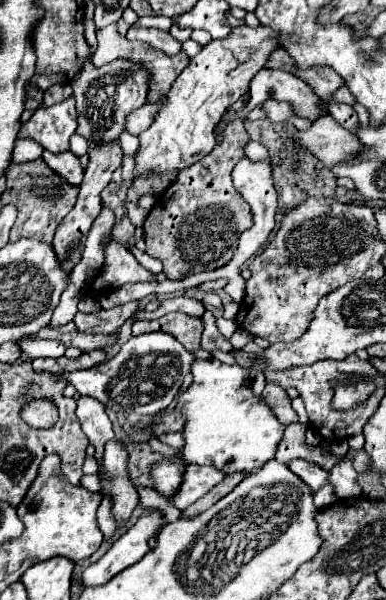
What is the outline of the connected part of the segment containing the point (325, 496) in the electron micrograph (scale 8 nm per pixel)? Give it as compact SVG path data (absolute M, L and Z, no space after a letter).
M327 483L325 487L321 487L321 491L317 491L315 493L315 507L319 509L319 507L327 507L329 503L333 503L333 501L337 501L337 497L333 495L333 487Z

